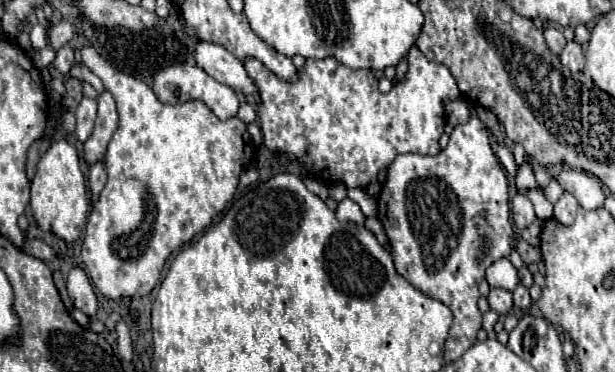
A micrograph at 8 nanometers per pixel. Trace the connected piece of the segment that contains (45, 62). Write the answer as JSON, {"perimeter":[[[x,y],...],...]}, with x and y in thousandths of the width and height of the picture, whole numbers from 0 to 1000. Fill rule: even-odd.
{"perimeter":[[[76,124],[73,134],[67,134],[67,140],[57,140],[54,129],[44,140],[47,151],[50,151],[50,161],[57,167],[57,177],[60,183],[70,183],[70,177],[80,177],[80,172],[86,172],[86,161],[89,161],[89,129],[86,124]]]}

